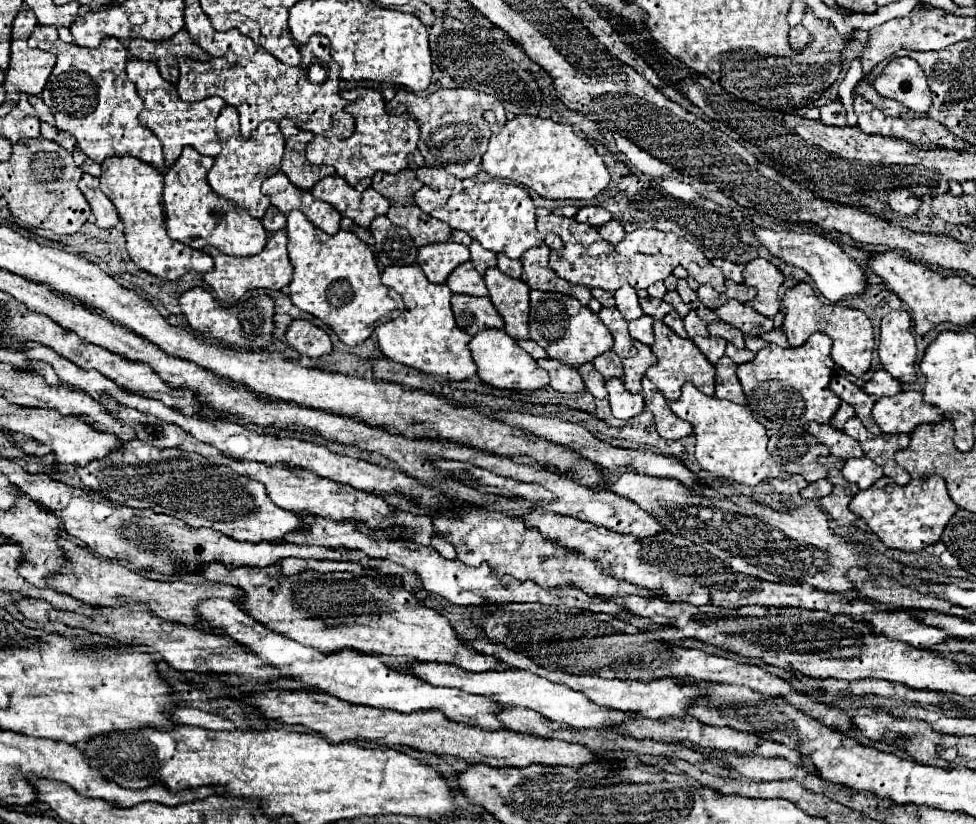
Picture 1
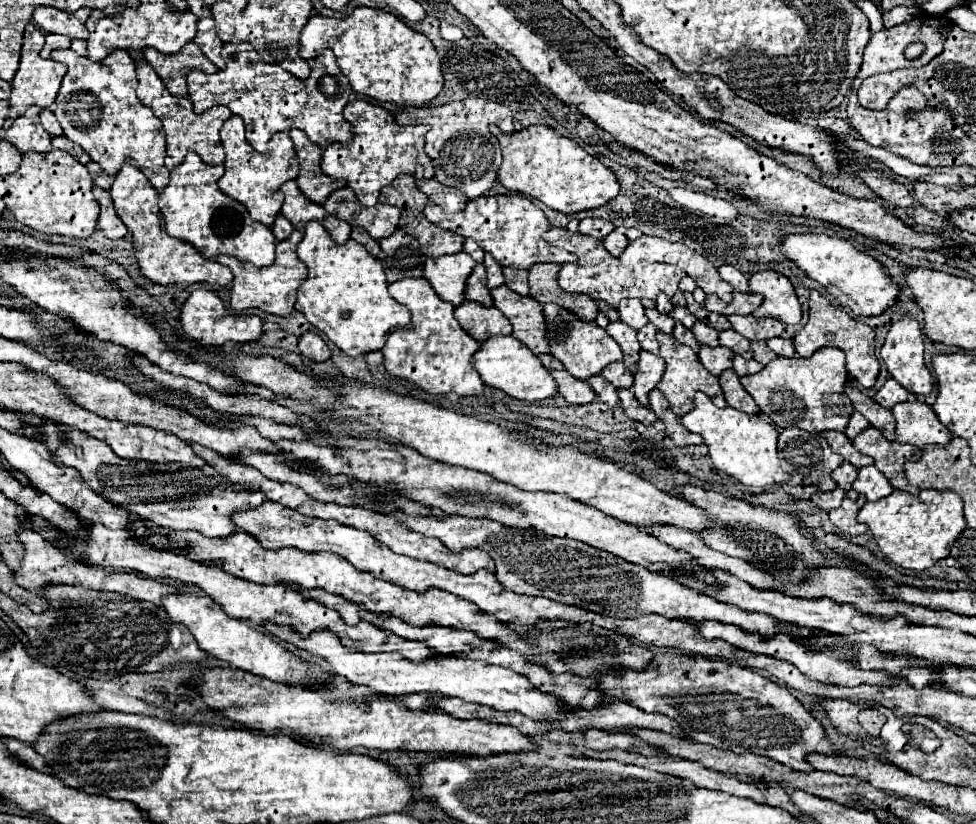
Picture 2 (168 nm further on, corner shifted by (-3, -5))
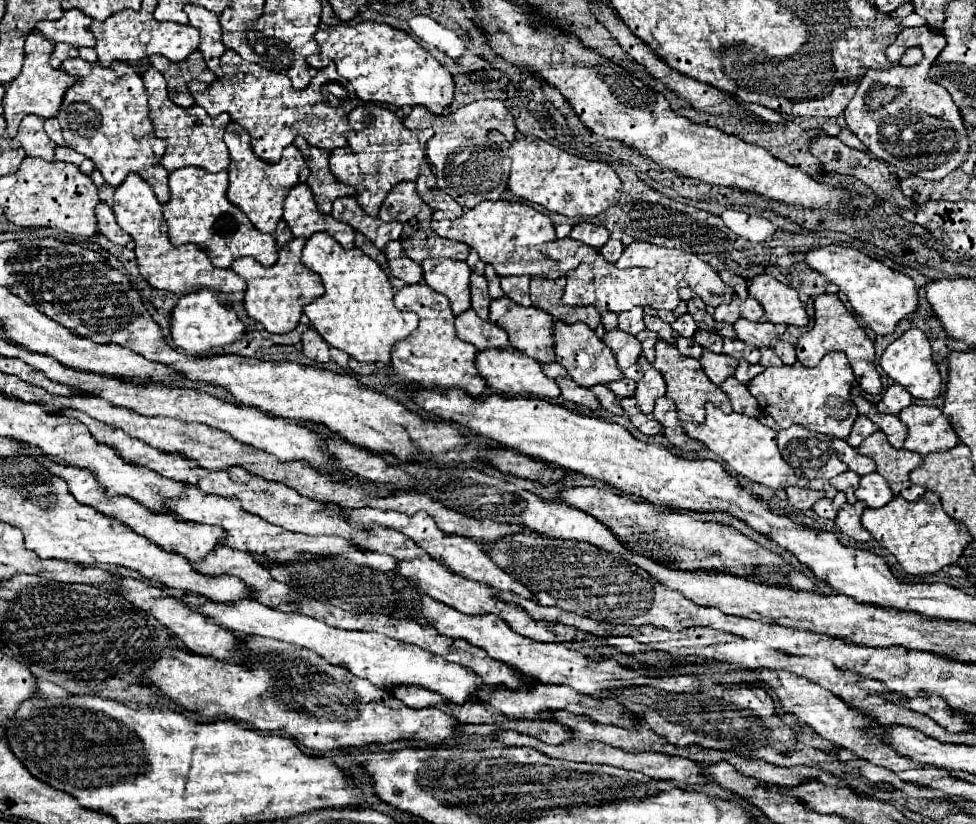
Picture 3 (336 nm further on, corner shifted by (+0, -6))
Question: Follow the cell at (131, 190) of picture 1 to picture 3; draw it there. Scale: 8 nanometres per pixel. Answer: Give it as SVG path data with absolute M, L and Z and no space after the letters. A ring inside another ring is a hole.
M129 174L129 178L115 188L113 212L117 224L133 236L139 272L153 288L169 290L175 294L193 292L199 288L211 288L217 292L245 292L247 282L241 276L237 276L233 270L223 270L213 266L209 256L199 246L183 244L177 248L169 242L167 224L161 212L161 202L155 198L151 186L137 174Z

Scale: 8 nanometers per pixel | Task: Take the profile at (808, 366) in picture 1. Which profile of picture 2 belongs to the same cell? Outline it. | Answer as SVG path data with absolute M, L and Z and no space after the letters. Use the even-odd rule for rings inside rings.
M822 347L812 357L776 357L762 371L740 377L744 389L754 397L760 413L774 425L798 427L804 431L844 431L854 411L850 399L844 395L844 353L836 347Z

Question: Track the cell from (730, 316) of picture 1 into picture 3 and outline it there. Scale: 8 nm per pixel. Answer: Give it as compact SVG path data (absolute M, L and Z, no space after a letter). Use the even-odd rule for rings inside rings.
M739 320L733 324L737 338L743 340L745 344L753 344L757 348L761 346L771 346L773 340L777 340L787 326L785 324L771 324L771 322L749 322L749 320Z

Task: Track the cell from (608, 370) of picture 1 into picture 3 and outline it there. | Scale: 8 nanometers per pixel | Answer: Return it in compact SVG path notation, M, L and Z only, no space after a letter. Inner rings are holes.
M623 378L623 380L619 380L619 382L611 382L609 390L611 390L617 398L627 398L627 396L633 396L633 394L635 394L635 386L637 386L635 380Z

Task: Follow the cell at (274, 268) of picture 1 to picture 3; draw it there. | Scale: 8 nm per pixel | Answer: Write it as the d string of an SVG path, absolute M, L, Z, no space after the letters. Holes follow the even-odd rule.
M293 238L291 242L287 242L285 248L279 248L279 260L271 268L261 266L253 258L237 258L231 266L231 270L235 270L241 278L247 280L245 310L249 312L251 318L261 322L265 330L271 334L291 332L299 324L303 308L325 292L319 274L311 274L301 264L303 246L305 246L303 238Z

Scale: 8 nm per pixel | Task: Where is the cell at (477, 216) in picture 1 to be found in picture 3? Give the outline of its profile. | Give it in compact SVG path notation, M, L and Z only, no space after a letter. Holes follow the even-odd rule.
M485 200L479 206L475 206L473 210L467 210L461 220L457 224L449 222L449 216L445 216L445 220L441 218L441 214L433 214L431 220L431 228L449 240L459 240L463 244L467 244L469 248L477 250L479 258L485 264L491 264L497 272L497 276L543 276L549 280L567 276L567 270L555 262L549 260L543 252L541 246L545 242L557 240L555 236L555 226L551 224L549 216L537 212L533 206L527 204L519 204L519 202L505 202L505 200Z

